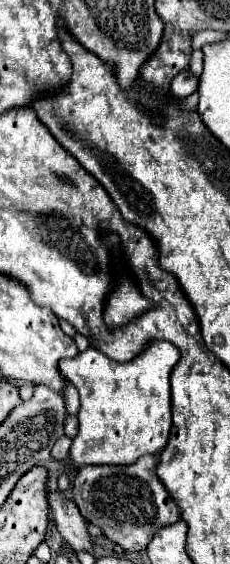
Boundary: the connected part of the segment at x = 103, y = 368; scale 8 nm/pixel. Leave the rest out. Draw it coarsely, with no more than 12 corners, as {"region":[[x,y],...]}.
{"region":[[88,347],[58,369],[80,393],[70,463],[132,465],[170,435],[176,351],[130,363]]}

